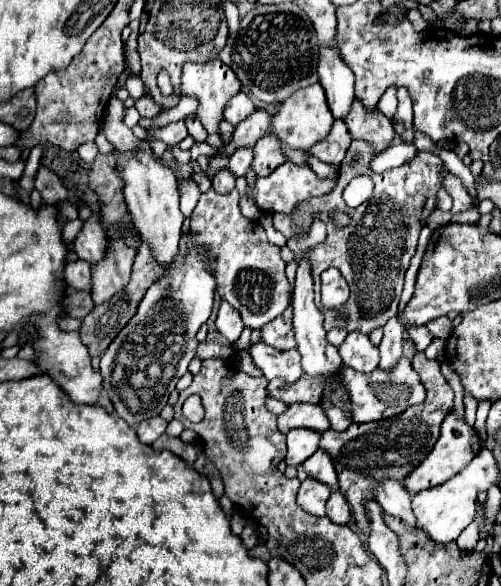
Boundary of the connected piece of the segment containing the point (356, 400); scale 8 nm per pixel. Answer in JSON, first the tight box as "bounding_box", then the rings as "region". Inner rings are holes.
{"bounding_box":[332,357,426,423],"region":[[[400,357],[392,369],[374,369],[372,373],[358,373],[342,365],[342,369],[332,377],[332,381],[344,385],[344,389],[348,391],[350,405],[352,405],[352,419],[356,423],[370,423],[370,421],[394,417],[404,409],[418,405],[426,399],[426,387],[422,385],[418,373],[412,369],[406,357]]]}

